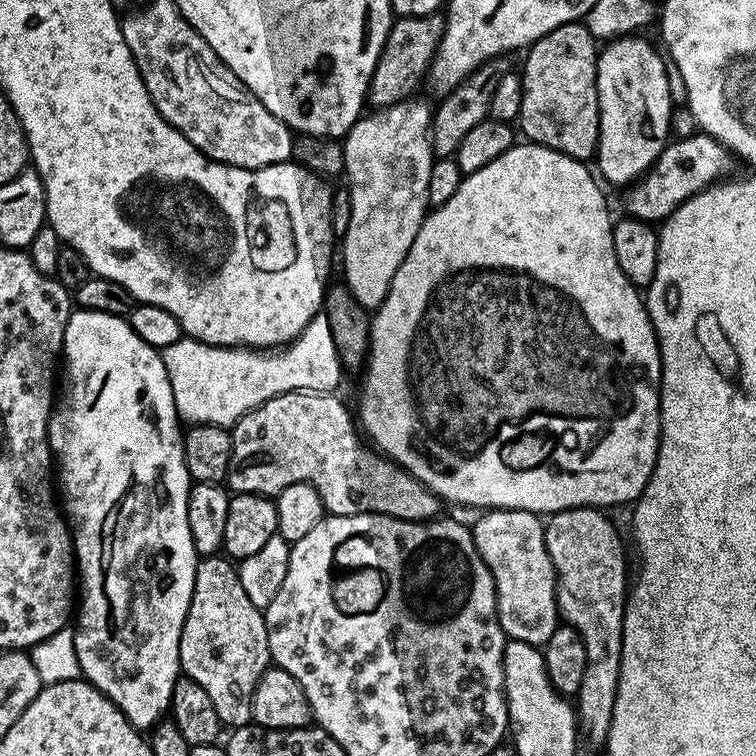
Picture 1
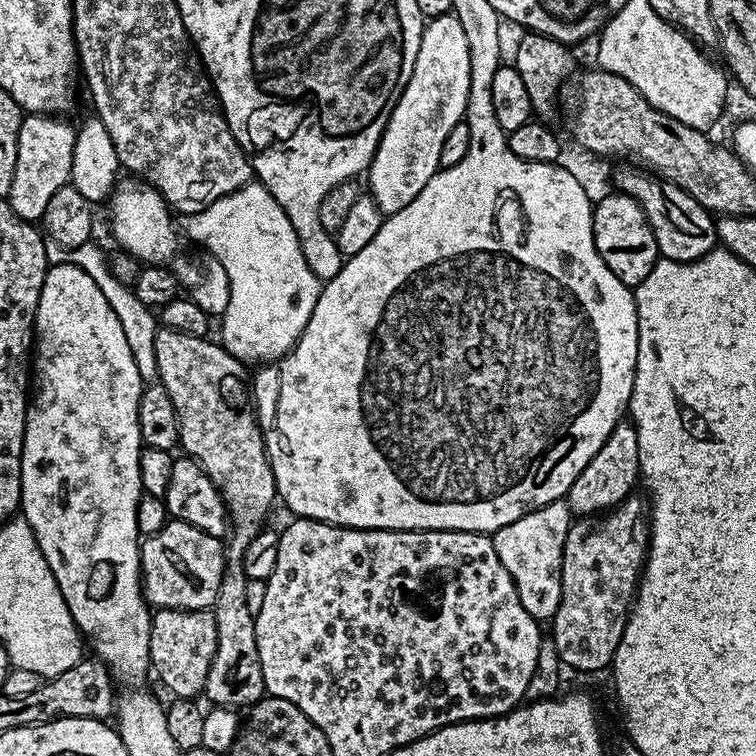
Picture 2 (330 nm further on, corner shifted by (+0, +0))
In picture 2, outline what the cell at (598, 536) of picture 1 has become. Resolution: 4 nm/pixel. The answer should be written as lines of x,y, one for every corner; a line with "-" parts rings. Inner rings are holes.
621,422
606,438
602,450
594,454
590,460
590,466
574,478
574,486
570,486
566,497
568,509
572,511
573,517
595,516
607,512
621,504
623,500
633,495
632,487
638,484
640,475
640,451
638,450
638,434
631,423

